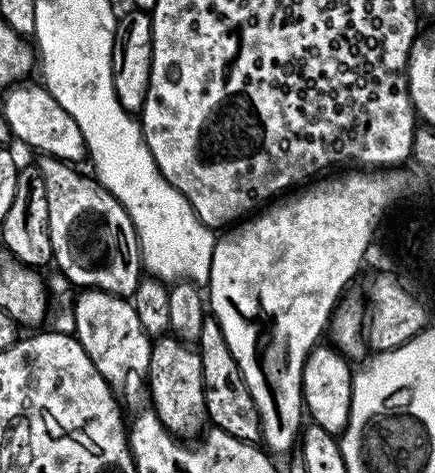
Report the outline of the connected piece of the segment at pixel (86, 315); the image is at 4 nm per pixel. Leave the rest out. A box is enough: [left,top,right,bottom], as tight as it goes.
[74,290,152,406]

